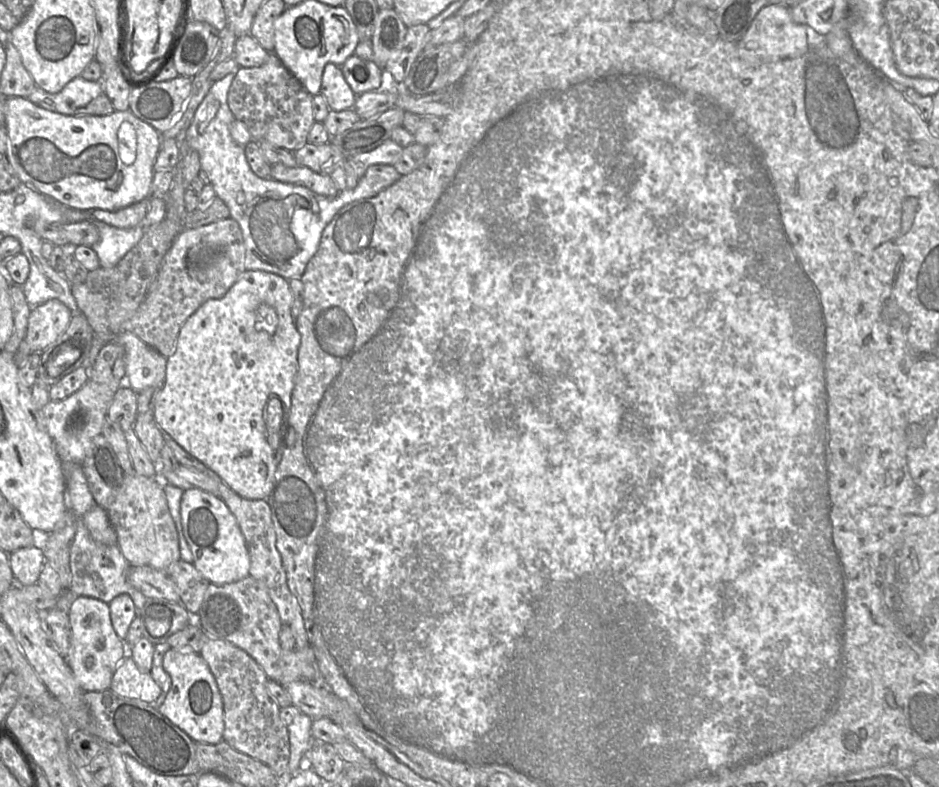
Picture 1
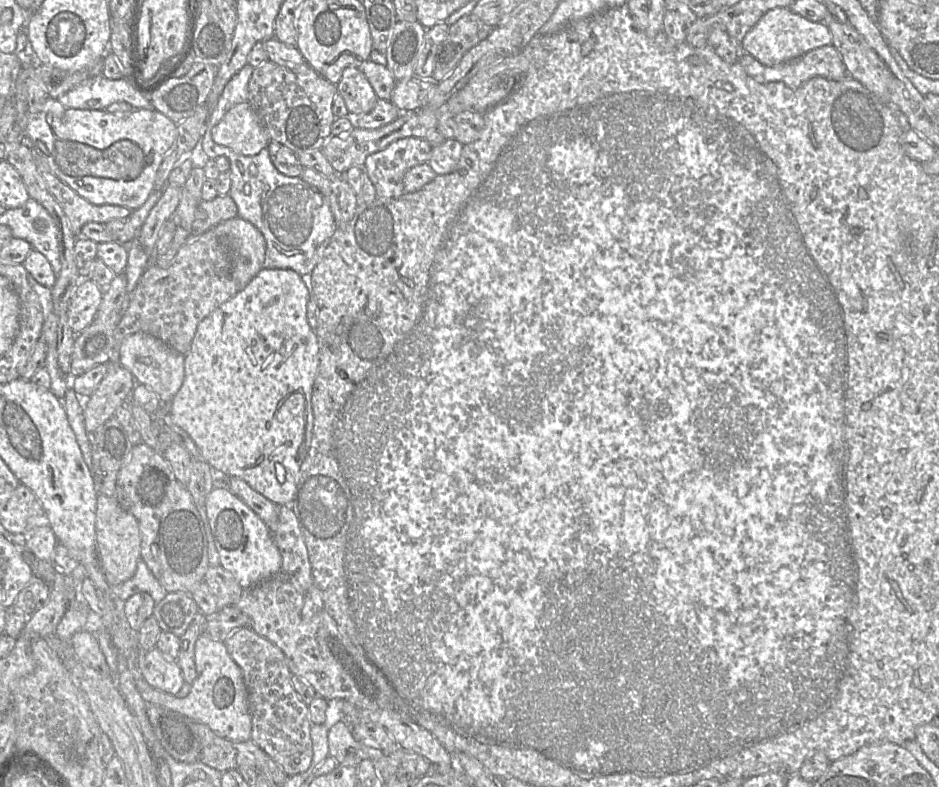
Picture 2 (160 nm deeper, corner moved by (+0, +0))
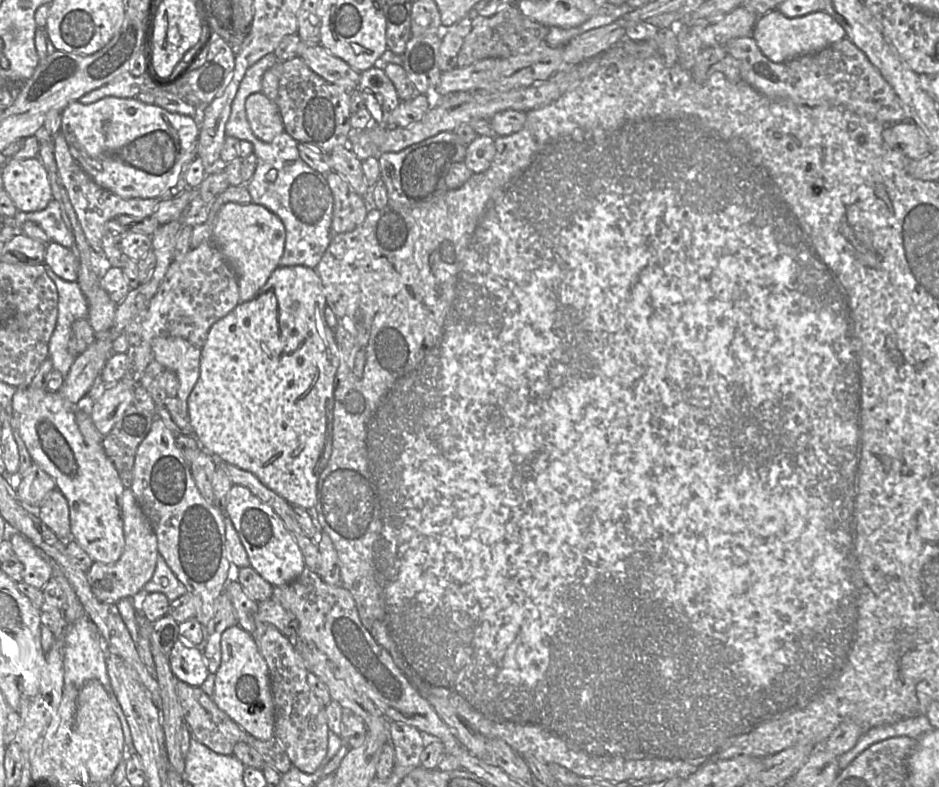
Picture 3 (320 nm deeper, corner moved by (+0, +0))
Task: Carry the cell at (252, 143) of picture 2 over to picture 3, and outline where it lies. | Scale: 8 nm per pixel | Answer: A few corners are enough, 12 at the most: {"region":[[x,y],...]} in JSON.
{"region":[[250,95],[245,110],[251,130],[270,143],[284,131],[276,103]]}

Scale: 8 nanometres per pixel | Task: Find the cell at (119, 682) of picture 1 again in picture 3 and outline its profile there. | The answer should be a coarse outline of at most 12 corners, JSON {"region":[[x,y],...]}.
{"region":[[177,642],[168,655],[180,681],[200,687],[209,670],[203,644]]}

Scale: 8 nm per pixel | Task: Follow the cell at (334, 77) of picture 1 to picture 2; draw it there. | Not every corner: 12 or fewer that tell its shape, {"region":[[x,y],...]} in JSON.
{"region":[[344,69],[337,93],[347,117],[369,113],[378,101],[365,74]]}

